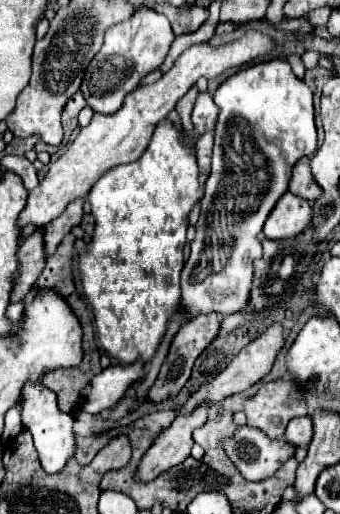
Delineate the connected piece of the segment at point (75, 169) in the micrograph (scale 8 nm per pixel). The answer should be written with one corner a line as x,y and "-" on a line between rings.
248,31
240,41
228,43
228,45
218,47
218,49
214,49
208,43
194,45
194,47
186,49
178,57
174,67
170,71
166,71
156,83
138,87
136,91
128,93
126,99
124,99
124,105
120,107
120,111
116,111
112,115
94,113
90,125
80,129
78,137
66,147
64,155
60,155
48,167
48,173
44,175
40,185
30,191
28,205
18,217
18,229
26,227
26,225
34,225
36,229
48,225
52,219
56,219
68,207
68,203
72,203
74,199
86,197
90,193
92,185
108,169
112,169
116,165
122,165
122,163
136,161
146,151
158,121
166,119
166,115
176,107
178,99
184,97
186,91
200,77
214,79
214,77
222,75
226,69
240,67
240,65
252,61
258,55
266,55
272,47
274,47
272,41
260,31

